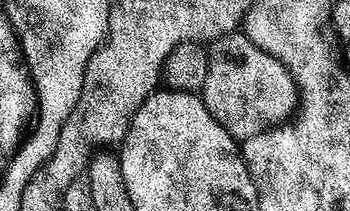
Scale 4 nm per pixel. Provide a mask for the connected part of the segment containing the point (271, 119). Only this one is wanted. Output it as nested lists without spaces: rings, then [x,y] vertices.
[[[243,33],[223,35],[207,44],[210,70],[202,98],[206,109],[237,141],[287,123],[297,114],[298,92],[286,65],[258,49]]]

